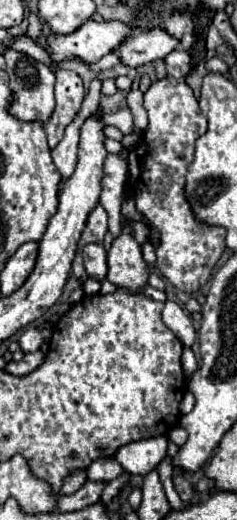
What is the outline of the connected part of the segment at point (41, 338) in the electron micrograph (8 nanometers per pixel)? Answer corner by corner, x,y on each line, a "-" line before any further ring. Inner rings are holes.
32,328
32,330
26,330
26,332
20,336
18,344
20,344
22,352
36,352
44,342
50,340
50,334
52,334
50,328
42,328
42,330

